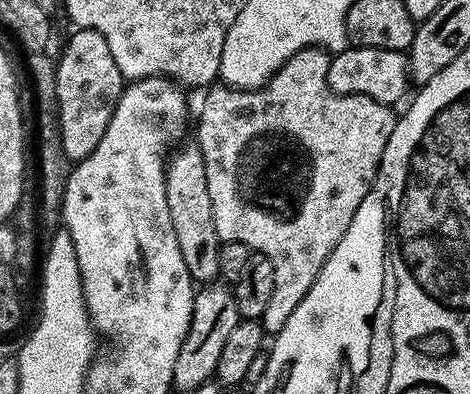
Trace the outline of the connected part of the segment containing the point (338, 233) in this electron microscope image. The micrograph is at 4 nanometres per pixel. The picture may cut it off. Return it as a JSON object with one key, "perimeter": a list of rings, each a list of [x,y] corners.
{"perimeter":[[[305,47],[295,52],[261,87],[242,89],[228,85],[210,86],[204,92],[206,95],[201,103],[201,112],[198,115],[196,112],[195,115],[195,123],[197,119],[195,142],[203,153],[203,165],[207,169],[207,193],[211,193],[211,213],[215,213],[217,238],[226,243],[247,245],[250,251],[258,251],[271,257],[271,265],[275,265],[275,290],[271,293],[271,302],[268,303],[267,309],[263,309],[259,320],[261,326],[269,333],[279,332],[283,329],[283,325],[287,325],[287,317],[295,313],[299,301],[303,301],[303,297],[317,280],[317,274],[325,264],[325,259],[343,237],[343,233],[347,233],[351,225],[351,217],[355,217],[363,197],[367,197],[367,193],[373,187],[377,170],[381,167],[383,149],[387,149],[387,141],[398,120],[398,116],[393,115],[394,108],[388,103],[380,103],[366,95],[340,95],[331,90],[327,81],[330,58],[330,52],[324,47]]]}

